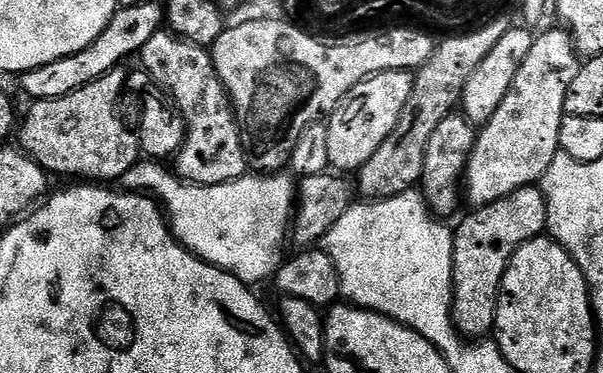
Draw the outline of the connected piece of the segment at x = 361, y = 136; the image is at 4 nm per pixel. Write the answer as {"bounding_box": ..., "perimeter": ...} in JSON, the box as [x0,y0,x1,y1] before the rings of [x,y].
{"bounding_box":[326,70,414,172],"perimeter":[[[409,70],[377,74],[352,87],[328,118],[326,131],[330,166],[338,172],[357,172],[365,162],[372,160],[372,152],[388,140],[402,118],[404,104],[408,104],[408,96],[412,96],[413,91],[414,74]]]}

